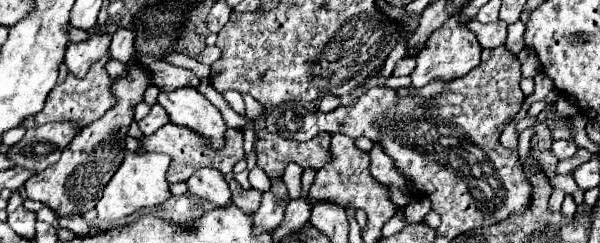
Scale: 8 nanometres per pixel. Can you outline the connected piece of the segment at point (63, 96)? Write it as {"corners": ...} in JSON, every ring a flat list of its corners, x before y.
{"corners":[[107,52,103,58,99,58,99,60,89,68,89,72,87,72,87,76,85,76,83,80,79,80,79,78,75,78,75,76,69,74,69,76,65,78,65,82,55,84,55,88,51,90,51,96,47,96,47,104,45,104,43,112,39,112,39,114,27,118,27,120,23,122,23,126,25,126,25,128,35,128,35,126,43,126,43,124,47,124,47,122,59,122,59,120,83,120,83,126,87,126,87,124,91,124,93,120,97,120,99,116,103,116,103,114,115,104,115,96,113,96,113,92,111,92,113,80,111,80,111,76,109,76,107,70,105,70,105,64,107,64,109,60,111,60,111,56,109,56,109,52]]}

